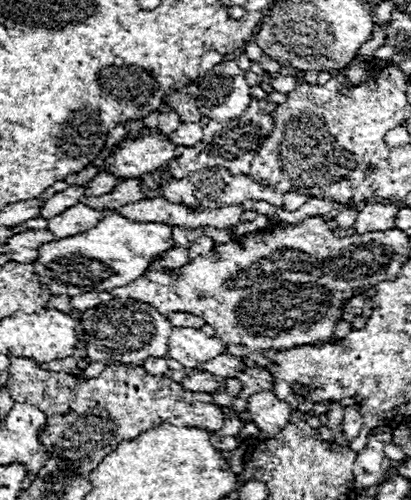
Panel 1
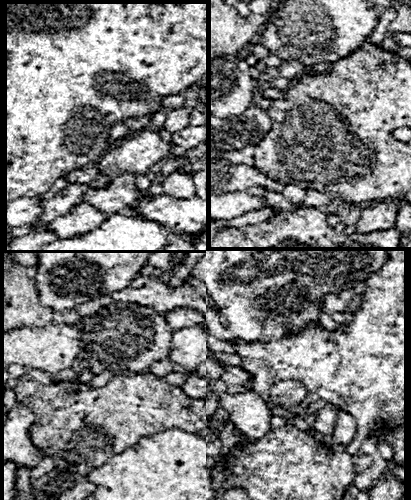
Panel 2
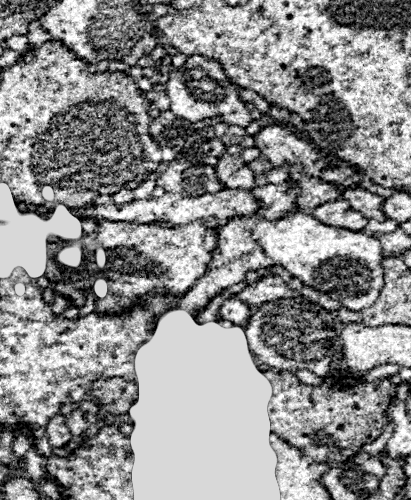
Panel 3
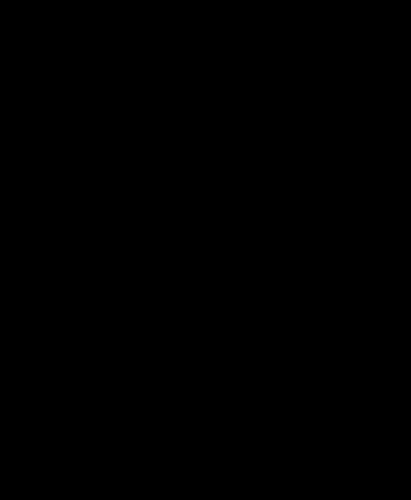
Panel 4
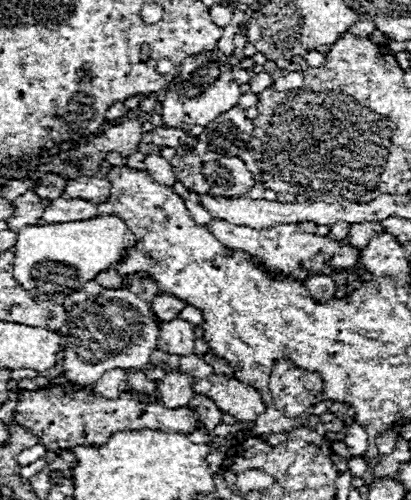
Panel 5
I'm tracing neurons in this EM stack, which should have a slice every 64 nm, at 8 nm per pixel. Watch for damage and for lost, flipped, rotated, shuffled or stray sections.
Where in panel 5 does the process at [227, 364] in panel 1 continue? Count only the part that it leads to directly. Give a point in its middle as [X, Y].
[194, 366]

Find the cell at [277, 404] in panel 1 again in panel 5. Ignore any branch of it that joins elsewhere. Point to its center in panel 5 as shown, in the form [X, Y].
[244, 402]

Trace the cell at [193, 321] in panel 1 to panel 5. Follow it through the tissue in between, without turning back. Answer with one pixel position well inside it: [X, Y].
[167, 308]

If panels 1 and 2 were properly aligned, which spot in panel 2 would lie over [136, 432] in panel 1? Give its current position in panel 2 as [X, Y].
[144, 440]

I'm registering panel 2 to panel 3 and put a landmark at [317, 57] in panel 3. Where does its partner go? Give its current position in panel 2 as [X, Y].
[100, 61]

